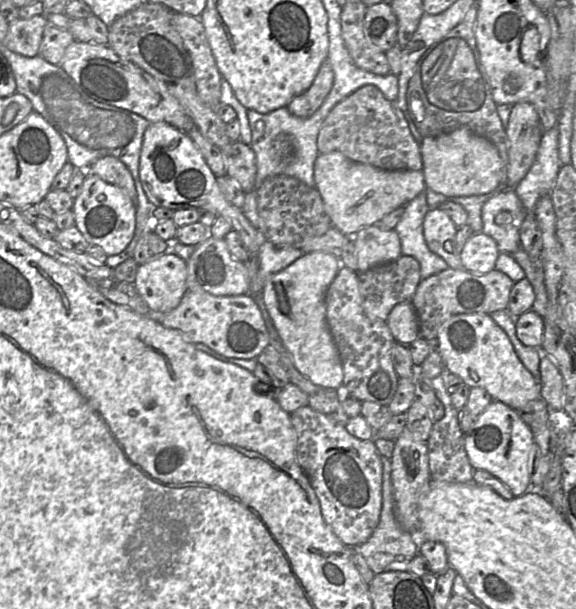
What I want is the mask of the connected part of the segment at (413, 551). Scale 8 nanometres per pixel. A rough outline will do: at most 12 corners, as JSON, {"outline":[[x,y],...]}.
{"outline":[[391,459],[382,460],[382,510],[357,550],[375,575],[408,571],[419,546],[394,517]]}

